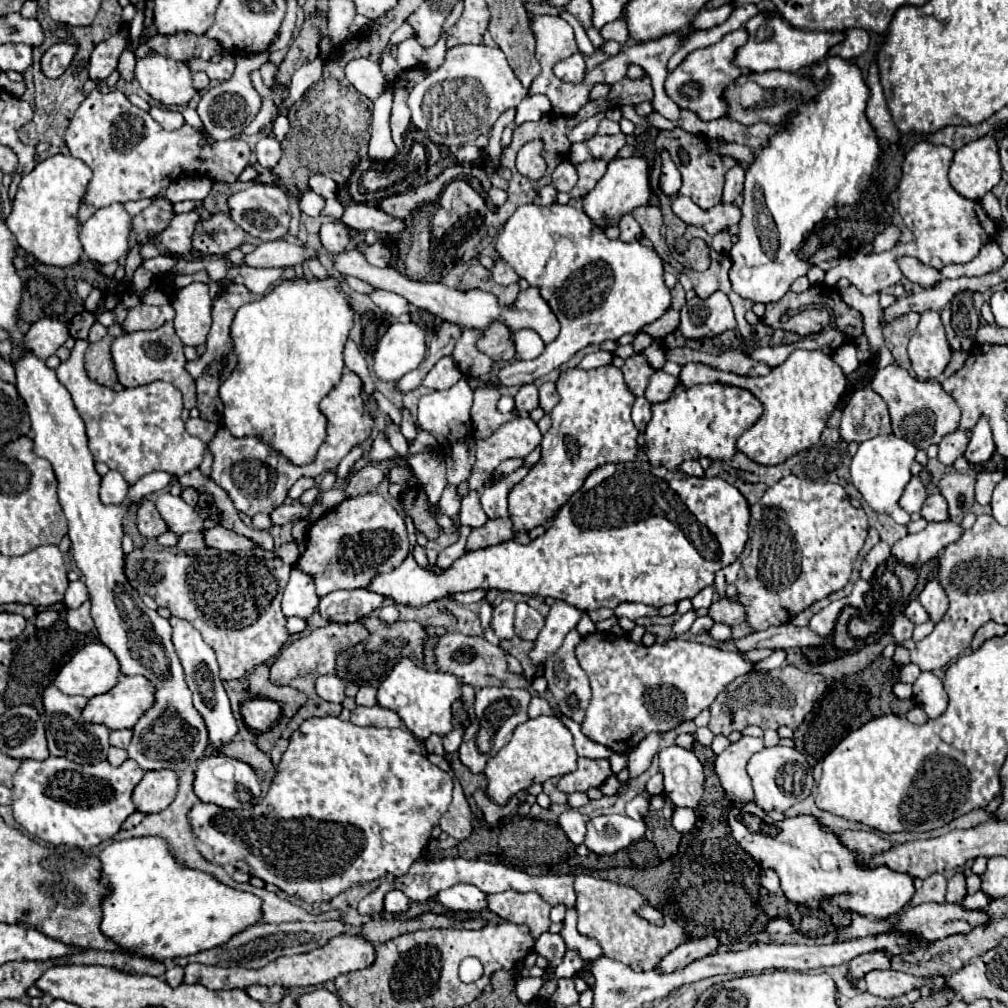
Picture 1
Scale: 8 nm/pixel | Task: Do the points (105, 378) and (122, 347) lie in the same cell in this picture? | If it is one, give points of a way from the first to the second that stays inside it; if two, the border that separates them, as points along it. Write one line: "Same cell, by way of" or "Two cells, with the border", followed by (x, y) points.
Two cells, with the border (118, 381), (117, 373), (111, 360), (110, 345), (117, 336), (122, 336), (124, 333)

